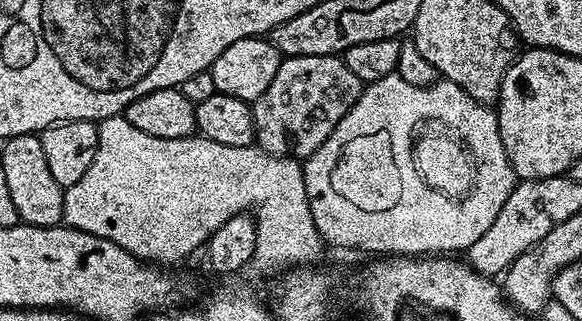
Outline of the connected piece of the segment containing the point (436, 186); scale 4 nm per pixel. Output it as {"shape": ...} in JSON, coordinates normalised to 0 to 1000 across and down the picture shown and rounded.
{"shape":[[[754,361],[716,374],[706,393],[703,417],[703,502],[725,579],[737,579],[744,598],[754,592],[758,604],[771,604],[789,636],[813,617],[826,505],[821,505],[820,486],[813,477],[811,442],[792,417],[782,380],[773,386]]]}

